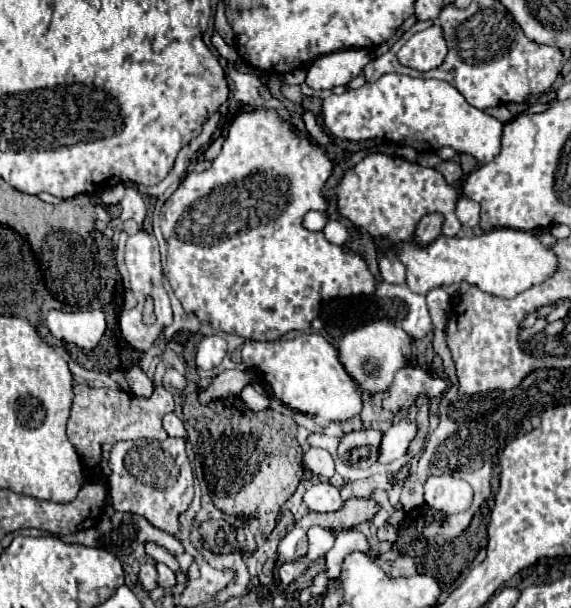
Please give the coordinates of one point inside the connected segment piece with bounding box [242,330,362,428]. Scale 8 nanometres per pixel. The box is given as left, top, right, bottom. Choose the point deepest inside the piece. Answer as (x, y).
(304, 370)

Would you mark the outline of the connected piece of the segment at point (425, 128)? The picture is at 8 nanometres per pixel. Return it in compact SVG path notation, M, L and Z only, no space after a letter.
M384 74L376 82L366 82L358 90L346 90L344 94L330 94L324 102L324 122L332 136L344 140L368 140L368 138L388 138L392 142L412 146L418 152L436 152L442 146L452 146L456 152L474 156L480 164L490 162L500 152L500 138L504 124L494 116L470 106L466 98L448 82L410 78L404 74Z

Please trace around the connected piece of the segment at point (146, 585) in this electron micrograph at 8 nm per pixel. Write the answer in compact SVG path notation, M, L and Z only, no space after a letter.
M142 564L140 572L138 572L138 578L140 578L140 582L142 582L142 588L144 588L146 592L152 592L152 590L158 586L158 584L156 584L156 580L158 580L156 566L152 566L152 564Z

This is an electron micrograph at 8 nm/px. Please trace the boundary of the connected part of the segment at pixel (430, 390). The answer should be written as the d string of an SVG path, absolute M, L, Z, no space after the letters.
M408 364L396 372L392 386L386 390L382 406L388 412L406 412L410 406L416 404L418 396L440 398L446 390L446 378L434 376L420 366Z

